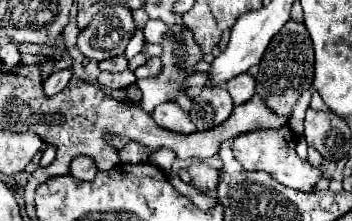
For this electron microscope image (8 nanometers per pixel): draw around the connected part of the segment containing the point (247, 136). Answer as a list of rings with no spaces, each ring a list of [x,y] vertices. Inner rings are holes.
[[[283,126],[279,130],[253,130],[237,136],[233,140],[233,154],[245,170],[263,170],[269,172],[283,186],[301,192],[311,192],[315,184],[321,180],[321,172],[319,168],[311,166],[307,160],[301,160],[295,152],[295,146],[297,146],[295,132],[289,126]]]

